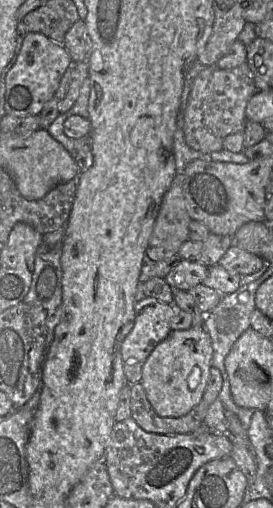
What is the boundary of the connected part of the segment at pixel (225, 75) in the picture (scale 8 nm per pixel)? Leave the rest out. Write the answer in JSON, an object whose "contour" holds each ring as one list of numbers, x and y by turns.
{"contour":[[246,62,228,70,216,65,205,67,193,81,184,111,186,144,203,154,223,150,223,141,228,135,244,132,246,106,257,91,253,73]]}

